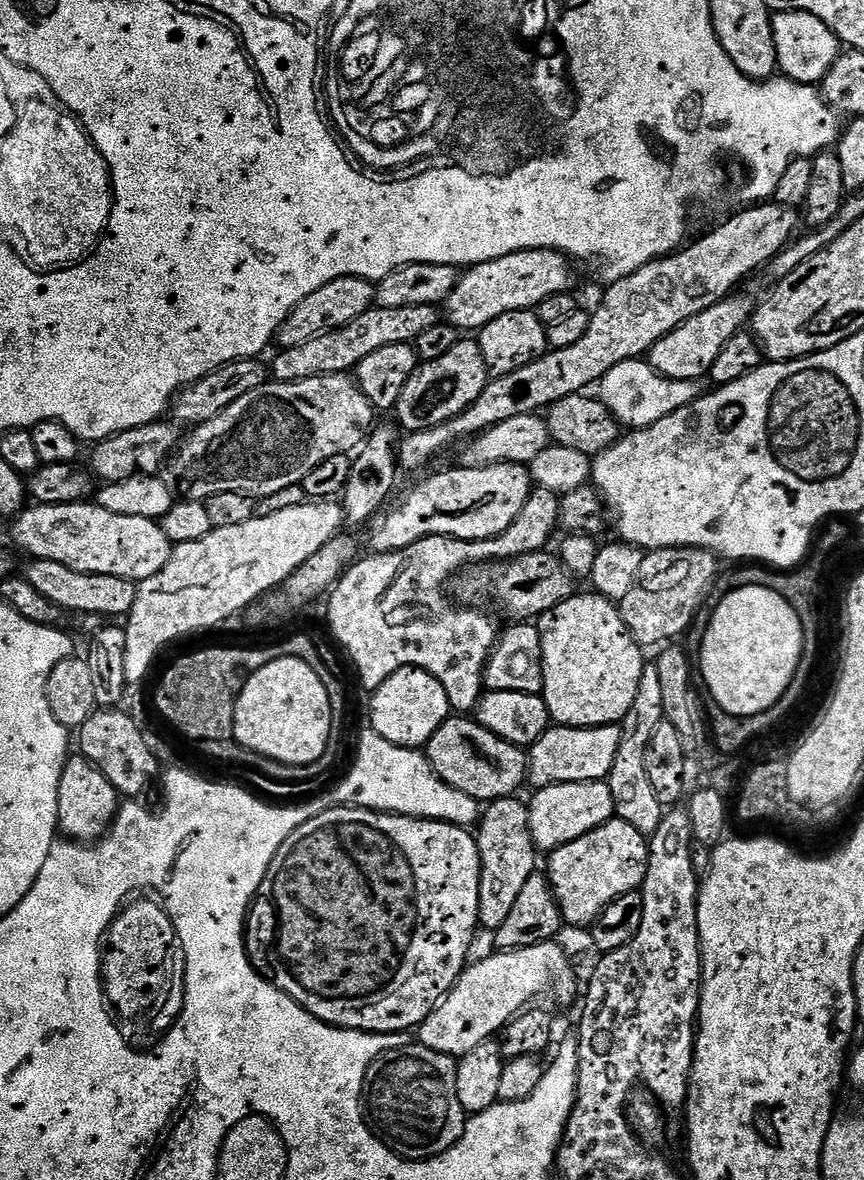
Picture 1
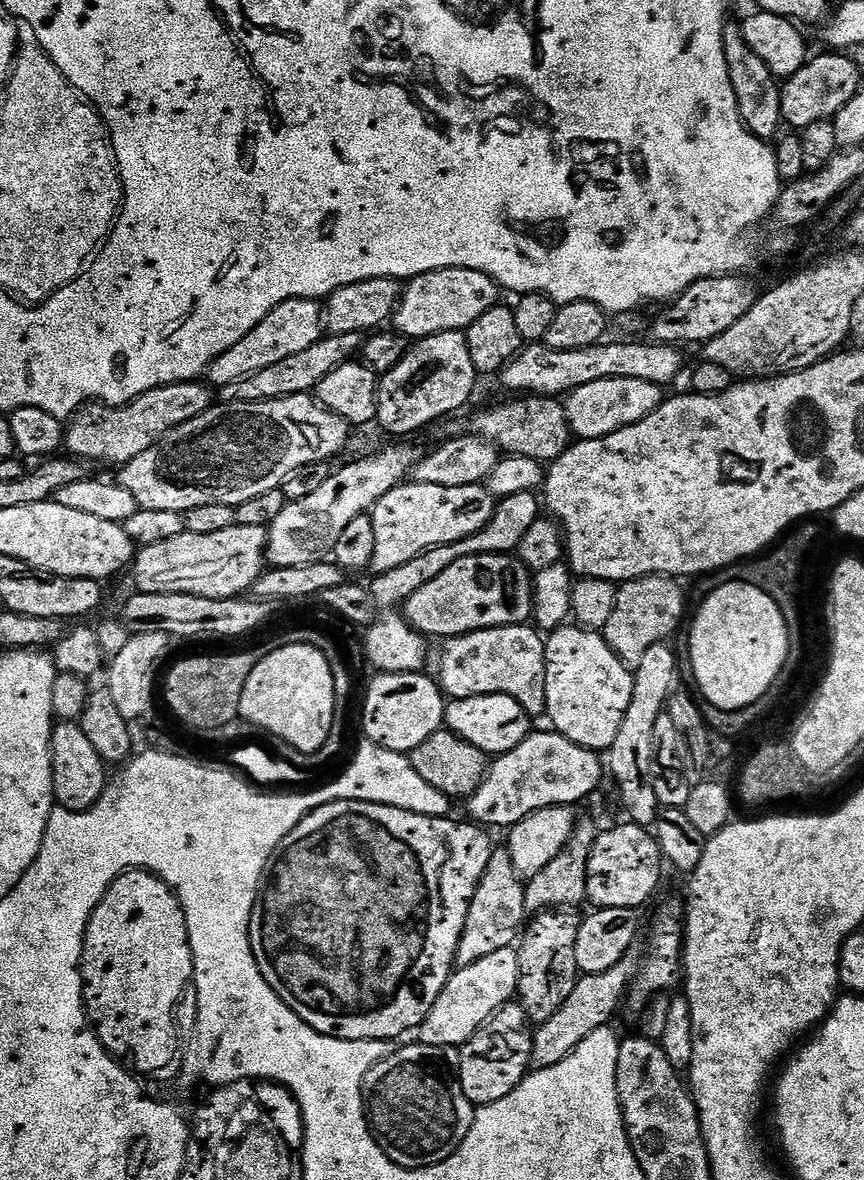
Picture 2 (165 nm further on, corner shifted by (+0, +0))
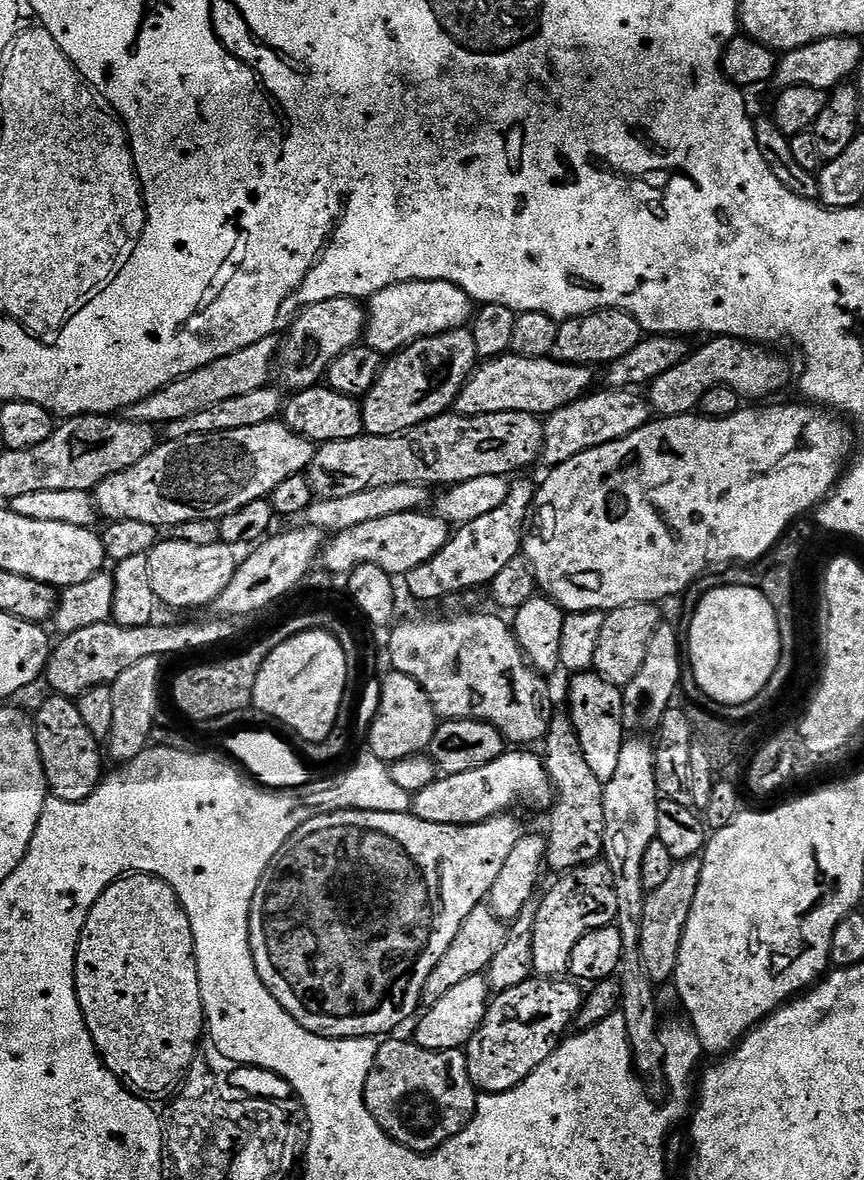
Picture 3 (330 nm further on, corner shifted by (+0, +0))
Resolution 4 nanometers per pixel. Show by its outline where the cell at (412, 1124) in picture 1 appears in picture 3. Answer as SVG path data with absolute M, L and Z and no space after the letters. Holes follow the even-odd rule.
M388 1038L383 1041L378 1050L378 1054L374 1058L374 1066L372 1073L368 1076L368 1081L364 1087L364 1105L370 1110L370 1114L378 1122L378 1126L382 1126L382 1130L391 1140L397 1140L402 1146L406 1146L410 1150L421 1154L435 1152L450 1138L454 1138L459 1134L466 1125L468 1125L473 1116L476 1114L476 1102L478 1099L478 1090L472 1085L472 1079L468 1073L468 1057L459 1048L451 1048L450 1050L426 1050L422 1046L418 1046L411 1039L408 1040L392 1040L396 1038Z

